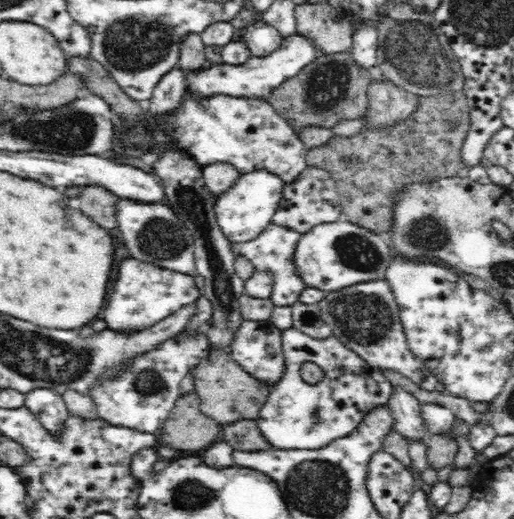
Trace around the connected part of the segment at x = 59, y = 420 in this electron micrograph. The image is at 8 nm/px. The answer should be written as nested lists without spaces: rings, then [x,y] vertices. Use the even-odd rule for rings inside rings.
[[[36,388],[24,395],[24,405],[38,418],[43,429],[47,431],[47,436],[61,441],[69,417],[61,395],[49,388]]]

